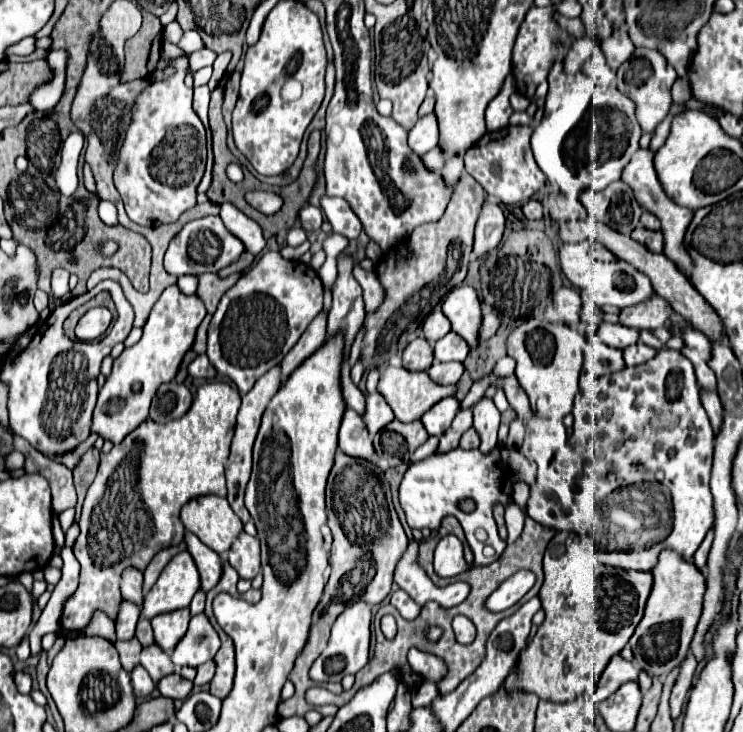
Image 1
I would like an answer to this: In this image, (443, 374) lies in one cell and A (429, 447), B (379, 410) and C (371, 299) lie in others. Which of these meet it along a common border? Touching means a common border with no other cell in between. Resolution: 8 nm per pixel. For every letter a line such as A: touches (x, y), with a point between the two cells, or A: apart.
A: apart
B: apart
C: apart

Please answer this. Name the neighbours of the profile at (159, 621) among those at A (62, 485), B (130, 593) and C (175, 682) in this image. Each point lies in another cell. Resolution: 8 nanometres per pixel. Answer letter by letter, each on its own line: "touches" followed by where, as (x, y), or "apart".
A: apart
B: apart
C: apart

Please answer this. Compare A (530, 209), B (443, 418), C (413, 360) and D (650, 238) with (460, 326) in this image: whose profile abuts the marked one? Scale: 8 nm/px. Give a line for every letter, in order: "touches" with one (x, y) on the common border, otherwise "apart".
A: apart
B: apart
C: apart
D: apart

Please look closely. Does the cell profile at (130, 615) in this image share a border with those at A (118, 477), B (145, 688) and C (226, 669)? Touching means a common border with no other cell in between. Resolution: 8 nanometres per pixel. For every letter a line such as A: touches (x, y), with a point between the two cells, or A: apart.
A: touches (118, 609)
B: apart
C: apart

